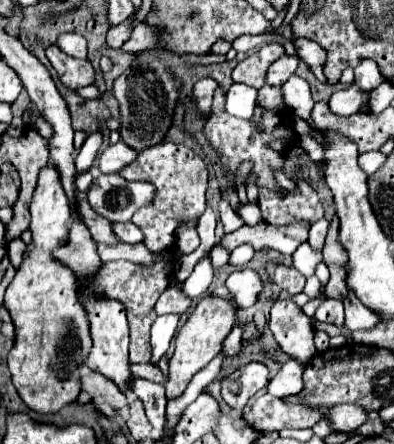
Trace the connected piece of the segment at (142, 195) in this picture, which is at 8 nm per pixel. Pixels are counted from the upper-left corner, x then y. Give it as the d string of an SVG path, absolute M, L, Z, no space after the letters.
M101 174L89 188L89 204L99 216L107 218L109 222L129 222L135 210L153 200L153 192L155 188L149 182L127 182L117 174Z

